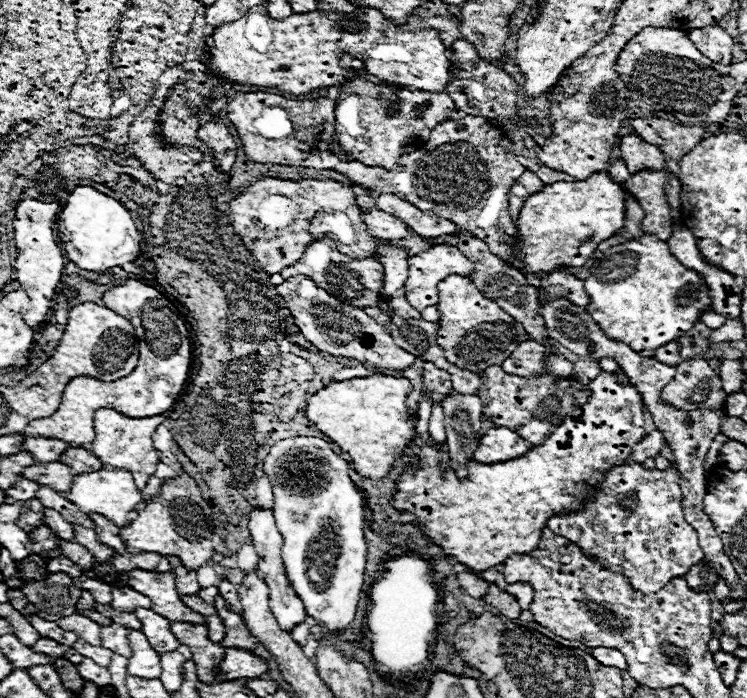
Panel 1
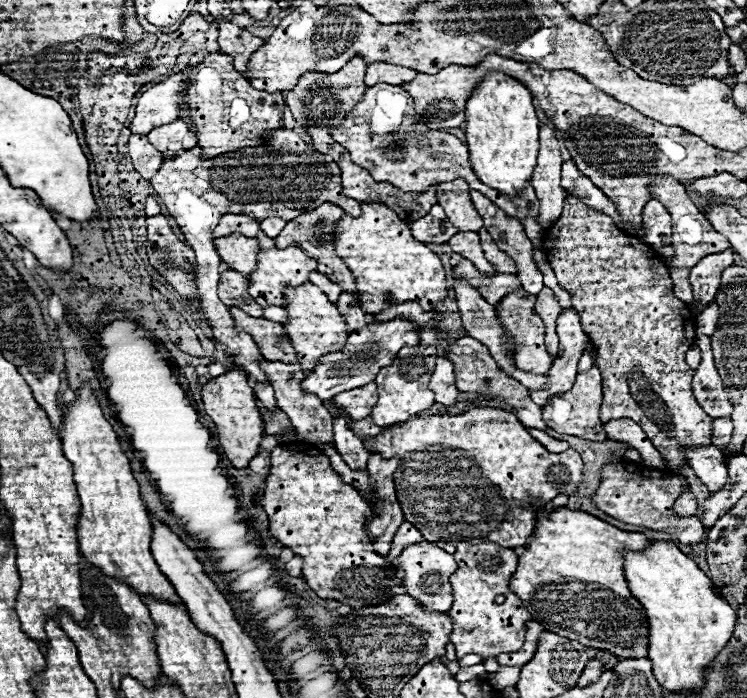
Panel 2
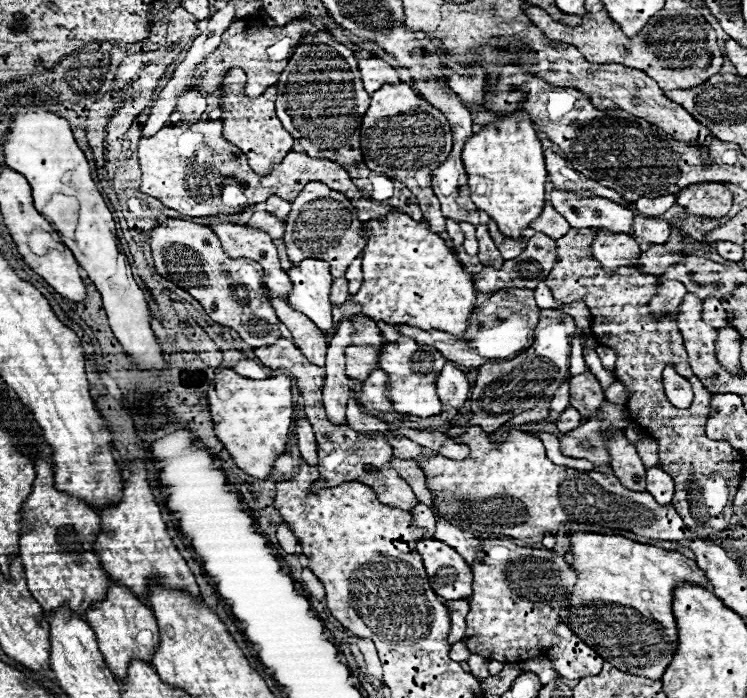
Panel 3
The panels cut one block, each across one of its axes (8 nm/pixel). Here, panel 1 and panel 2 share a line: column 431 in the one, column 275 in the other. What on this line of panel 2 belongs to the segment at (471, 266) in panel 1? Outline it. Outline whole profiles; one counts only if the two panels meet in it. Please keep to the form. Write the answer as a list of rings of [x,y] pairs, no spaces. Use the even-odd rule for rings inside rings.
[[[290,246],[290,248],[284,248],[284,250],[278,250],[278,248],[272,248],[272,250],[262,250],[260,252],[260,258],[258,258],[258,270],[250,276],[250,296],[256,298],[256,302],[266,308],[266,306],[286,306],[288,300],[284,296],[284,290],[286,288],[298,288],[302,284],[308,282],[308,276],[310,272],[316,272],[318,268],[318,262],[310,256],[306,256],[304,250],[296,248],[296,246]]]

